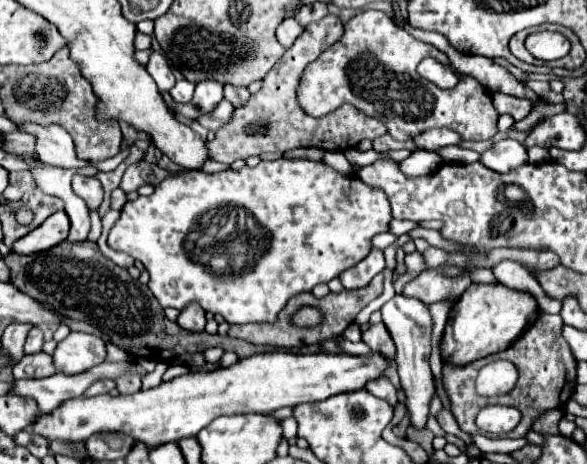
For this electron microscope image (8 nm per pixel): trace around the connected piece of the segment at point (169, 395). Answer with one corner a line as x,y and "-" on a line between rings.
259,353
237,361
227,369
213,371
191,371
161,383
155,389
139,391
135,395
97,395
77,397
61,405
51,415
41,415
33,423
33,433
43,435
49,441
87,441
91,433
123,429
137,441
147,445
163,445
179,441
179,437
197,435
215,417
237,415
237,413
273,413
281,407
297,407
301,403
323,401
339,393
353,393
363,389
369,381
385,375
389,359
381,353
347,355
347,353
317,353
317,355
295,355
295,353

